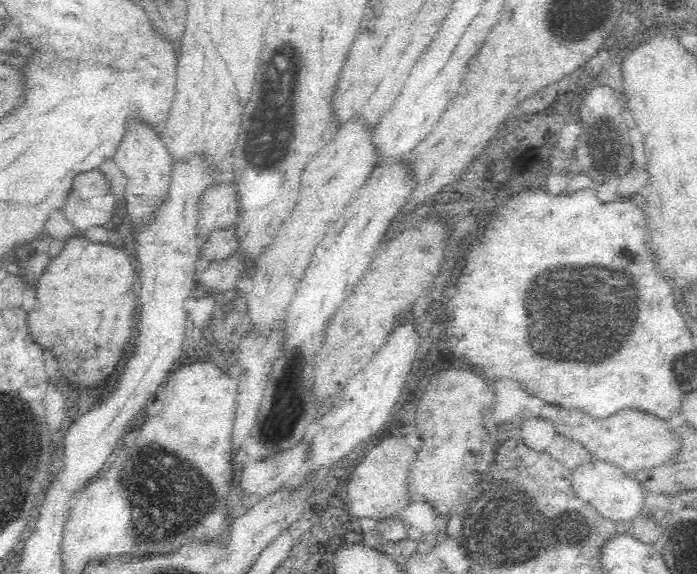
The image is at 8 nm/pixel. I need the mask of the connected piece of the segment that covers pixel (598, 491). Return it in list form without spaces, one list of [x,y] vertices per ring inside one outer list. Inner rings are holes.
[[[596,460],[596,462],[588,462],[588,464],[574,468],[571,474],[572,490],[576,492],[576,496],[588,502],[590,506],[594,506],[598,514],[612,518],[612,520],[631,520],[636,517],[636,514],[639,514],[640,506],[643,504],[640,486],[636,480],[626,478],[616,466]]]

